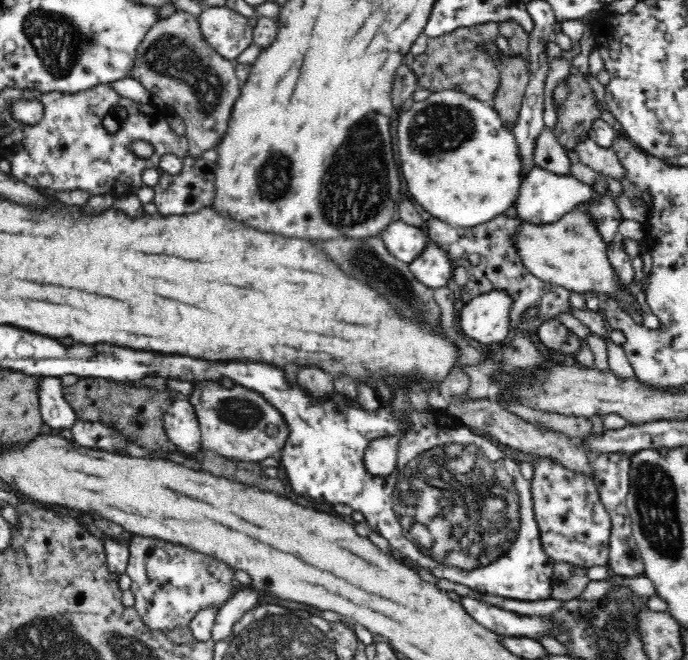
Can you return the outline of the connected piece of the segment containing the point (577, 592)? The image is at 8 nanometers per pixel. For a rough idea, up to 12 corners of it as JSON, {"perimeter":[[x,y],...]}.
{"perimeter":[[555,562],[552,598],[579,598],[593,580],[588,568]]}

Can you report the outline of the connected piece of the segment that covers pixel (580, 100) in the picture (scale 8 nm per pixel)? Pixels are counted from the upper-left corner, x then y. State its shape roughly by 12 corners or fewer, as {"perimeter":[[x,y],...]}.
{"perimeter":[[572,66],[572,94],[553,130],[573,150],[601,113],[588,75]]}

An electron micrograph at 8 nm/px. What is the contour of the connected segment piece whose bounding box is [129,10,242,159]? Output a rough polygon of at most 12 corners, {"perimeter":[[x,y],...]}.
{"perimeter":[[196,16],[158,19],[129,76],[175,108],[184,158],[226,132],[242,82]]}

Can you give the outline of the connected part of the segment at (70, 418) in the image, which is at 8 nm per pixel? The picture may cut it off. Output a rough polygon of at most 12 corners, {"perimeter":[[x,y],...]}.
{"perimeter":[[41,377],[45,427],[72,428],[78,417],[59,377]]}

